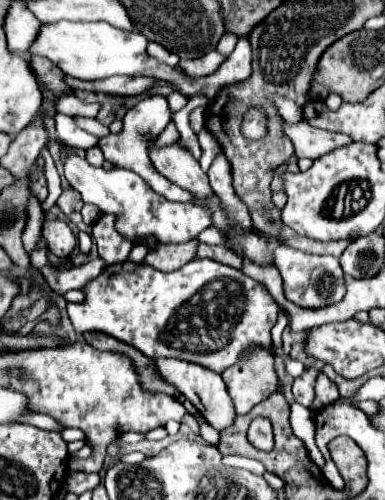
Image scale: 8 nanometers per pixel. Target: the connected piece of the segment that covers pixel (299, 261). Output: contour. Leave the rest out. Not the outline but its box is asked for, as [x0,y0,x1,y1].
[274,245,346,309]

